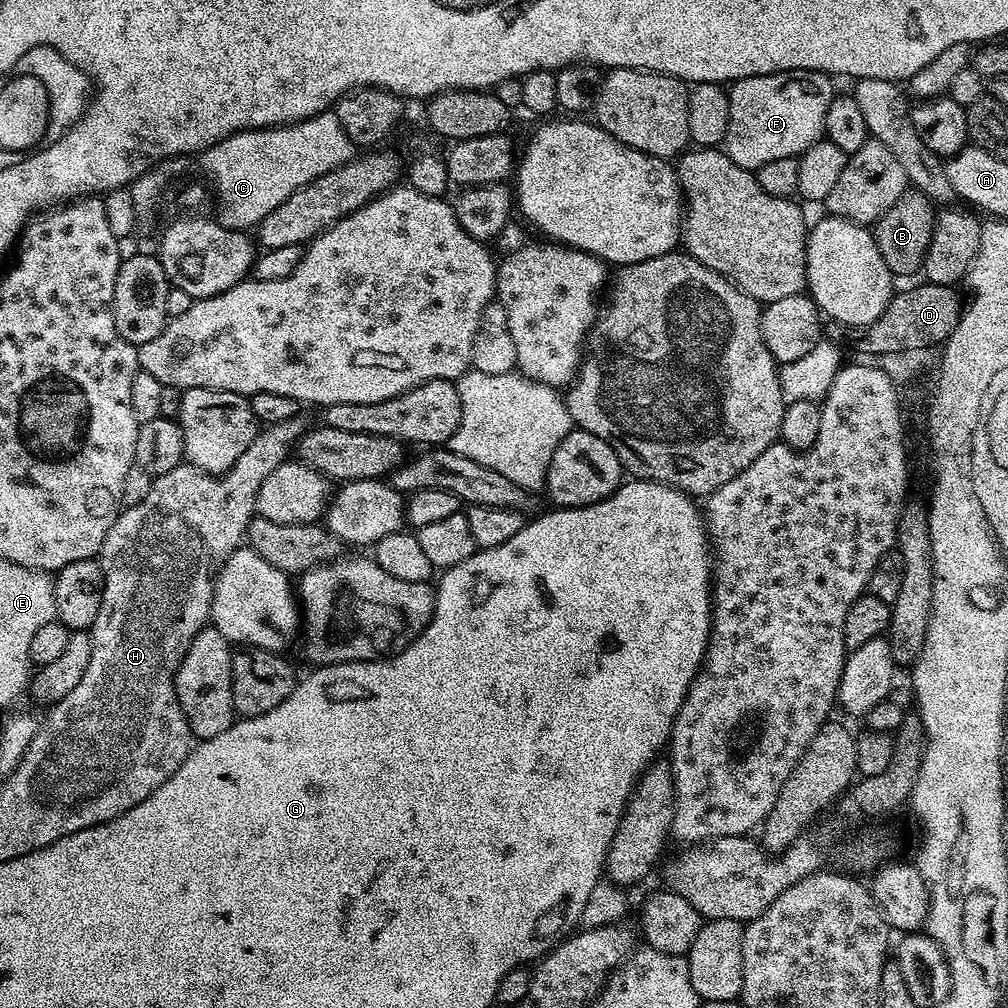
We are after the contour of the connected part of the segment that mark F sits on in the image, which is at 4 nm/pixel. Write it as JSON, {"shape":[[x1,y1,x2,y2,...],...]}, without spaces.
{"shape":[[775,72,735,81,728,92,729,158,738,166,755,170,778,158,800,157,824,136,826,110,830,110,834,95,831,82,823,72]]}

